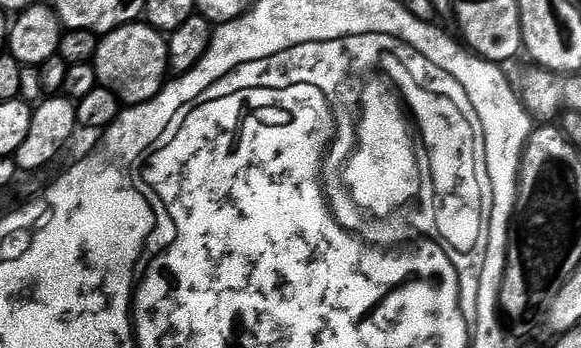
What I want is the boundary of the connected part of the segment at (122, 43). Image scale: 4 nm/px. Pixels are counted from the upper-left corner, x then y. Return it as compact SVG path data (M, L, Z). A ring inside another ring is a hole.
M148 23L124 24L113 32L104 33L97 41L91 65L97 76L97 84L111 90L122 105L142 104L157 96L167 80L169 72L169 50L167 40Z

